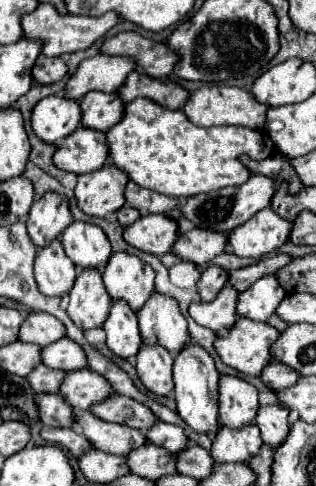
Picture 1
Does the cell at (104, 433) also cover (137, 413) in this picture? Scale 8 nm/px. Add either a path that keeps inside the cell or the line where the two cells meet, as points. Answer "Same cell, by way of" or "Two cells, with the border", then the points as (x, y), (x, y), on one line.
Two cells, with the border (90, 410), (100, 420), (114, 424), (127, 424), (131, 428), (137, 428), (147, 433)

